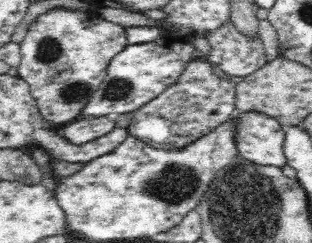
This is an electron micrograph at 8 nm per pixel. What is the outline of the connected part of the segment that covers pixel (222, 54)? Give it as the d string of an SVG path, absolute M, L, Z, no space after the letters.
M232 22L207 36L212 50L207 60L228 76L248 76L268 63L260 38L242 35Z

